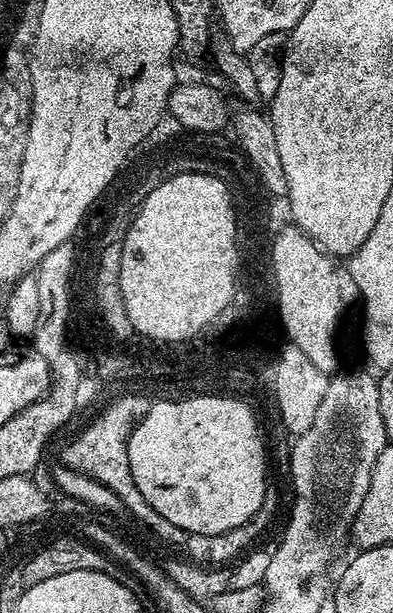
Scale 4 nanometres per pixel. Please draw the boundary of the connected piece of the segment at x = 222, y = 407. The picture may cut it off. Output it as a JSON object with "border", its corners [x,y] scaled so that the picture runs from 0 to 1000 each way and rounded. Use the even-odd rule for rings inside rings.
{"border":[[[496,643],[478,646],[476,653],[405,651],[387,659],[372,680],[341,697],[341,705],[331,710],[326,721],[326,754],[336,760],[336,780],[346,780],[346,799],[366,806],[377,825],[387,825],[397,838],[427,845],[438,858],[458,858],[458,865],[478,869],[570,871],[570,865],[601,865],[601,858],[621,858],[621,852],[631,852],[631,845],[641,845],[641,838],[651,838],[651,832],[662,832],[662,825],[682,816],[677,809],[677,731],[667,726],[664,708],[656,706],[659,680],[618,666],[626,653],[613,657],[588,657],[583,651],[552,651],[547,646]]]}

